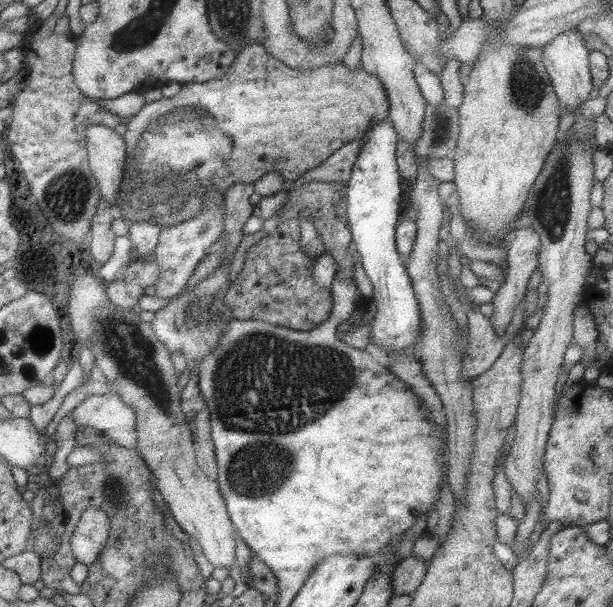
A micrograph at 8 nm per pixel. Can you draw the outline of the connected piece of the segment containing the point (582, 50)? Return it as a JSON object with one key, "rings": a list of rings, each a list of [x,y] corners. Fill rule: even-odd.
{"rings":[[[575,29],[556,36],[551,42],[541,46],[542,63],[550,78],[558,103],[567,110],[579,113],[576,109],[580,102],[585,101],[591,92],[591,77],[587,62],[588,50],[582,41],[583,33]]]}

